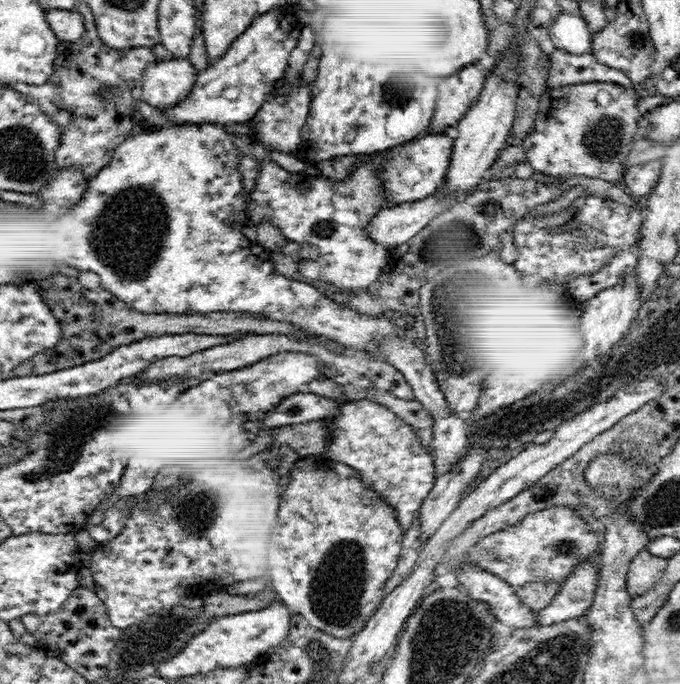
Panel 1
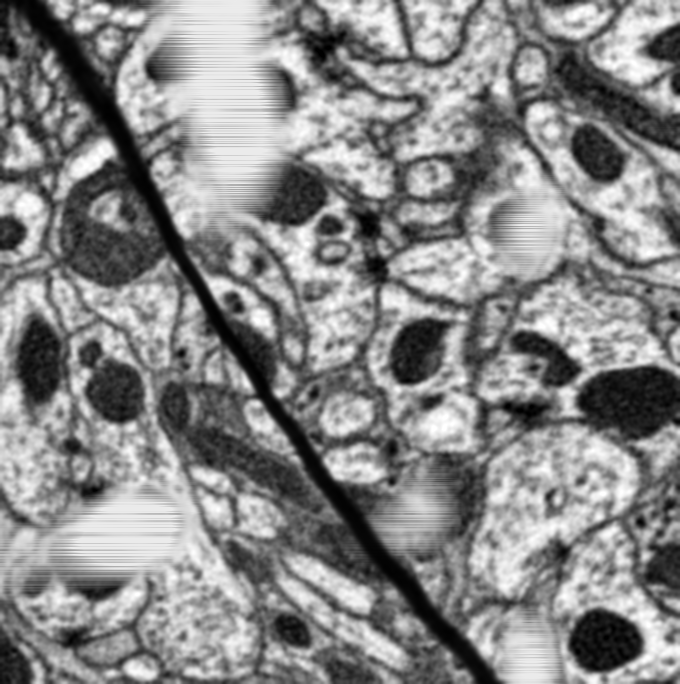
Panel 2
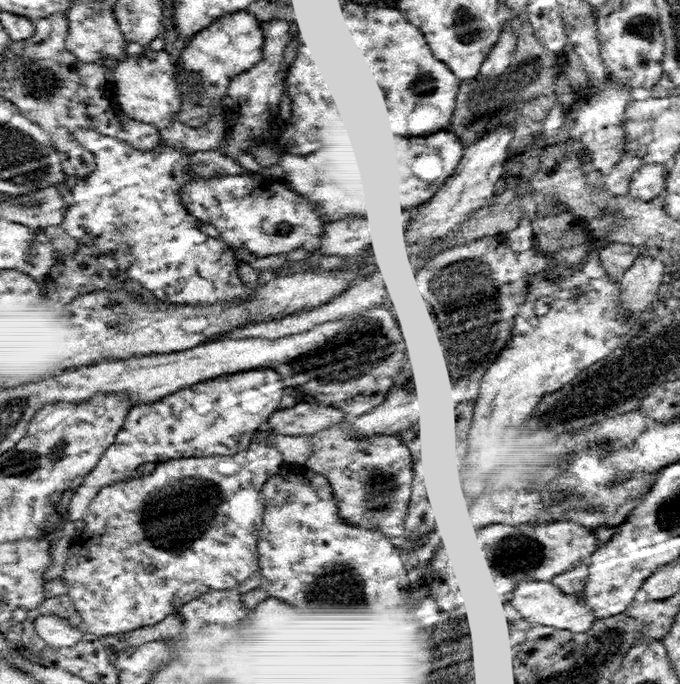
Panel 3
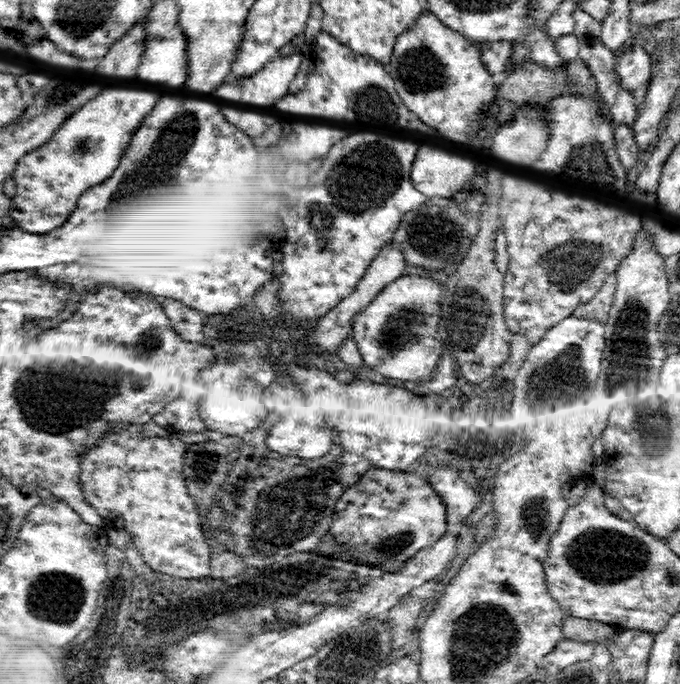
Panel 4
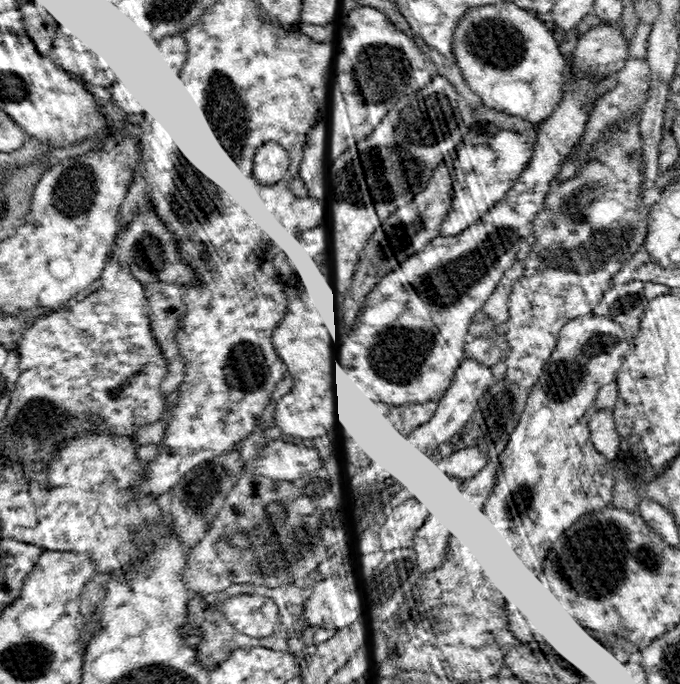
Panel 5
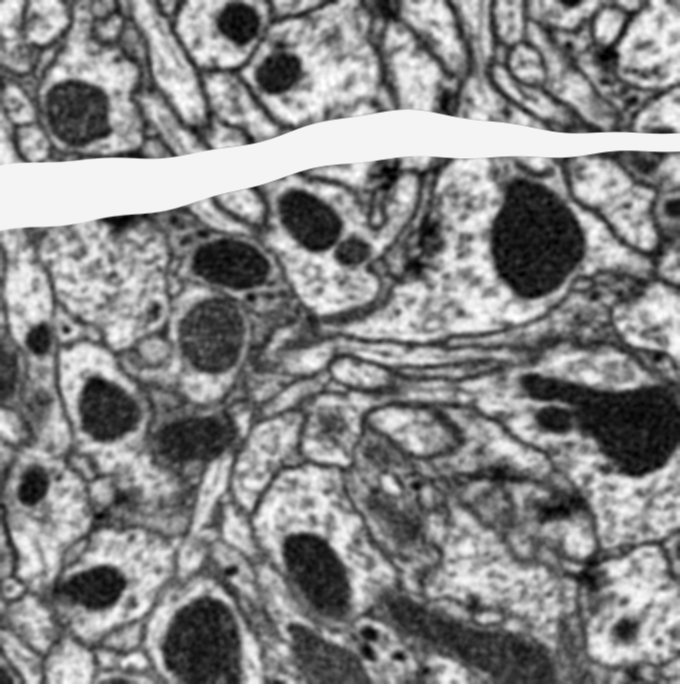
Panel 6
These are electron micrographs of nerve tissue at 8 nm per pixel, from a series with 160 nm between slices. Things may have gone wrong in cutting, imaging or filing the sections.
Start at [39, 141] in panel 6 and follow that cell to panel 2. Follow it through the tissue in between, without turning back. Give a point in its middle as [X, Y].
[20, 152]

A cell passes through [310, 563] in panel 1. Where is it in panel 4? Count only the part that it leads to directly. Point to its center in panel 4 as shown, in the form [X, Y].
[389, 517]

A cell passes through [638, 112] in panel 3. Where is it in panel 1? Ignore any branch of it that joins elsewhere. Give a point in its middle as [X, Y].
[669, 123]

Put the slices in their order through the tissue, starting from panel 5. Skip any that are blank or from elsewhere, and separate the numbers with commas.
5, 2, 4, 6, 1, 3

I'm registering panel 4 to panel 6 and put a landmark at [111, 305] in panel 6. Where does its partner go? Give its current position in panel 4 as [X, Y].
[558, 272]

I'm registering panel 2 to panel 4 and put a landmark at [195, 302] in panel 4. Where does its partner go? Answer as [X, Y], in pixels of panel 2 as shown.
[469, 311]

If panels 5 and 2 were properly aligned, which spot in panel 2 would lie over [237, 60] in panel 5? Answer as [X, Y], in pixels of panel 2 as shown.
[456, 85]

